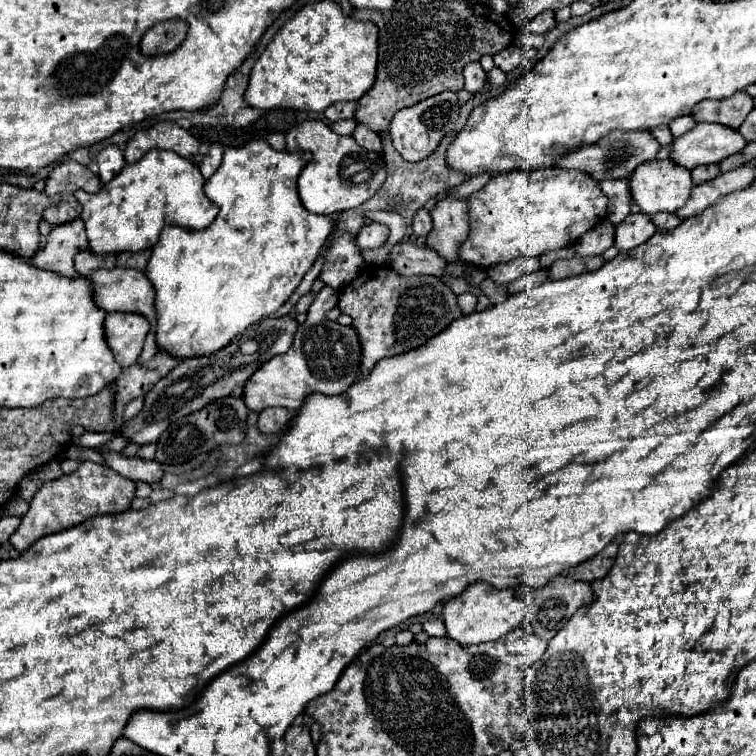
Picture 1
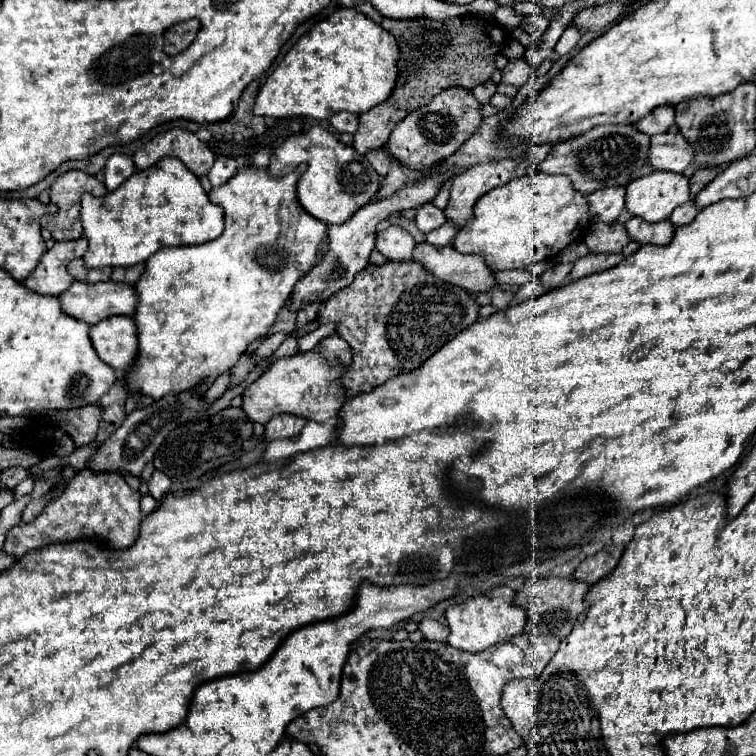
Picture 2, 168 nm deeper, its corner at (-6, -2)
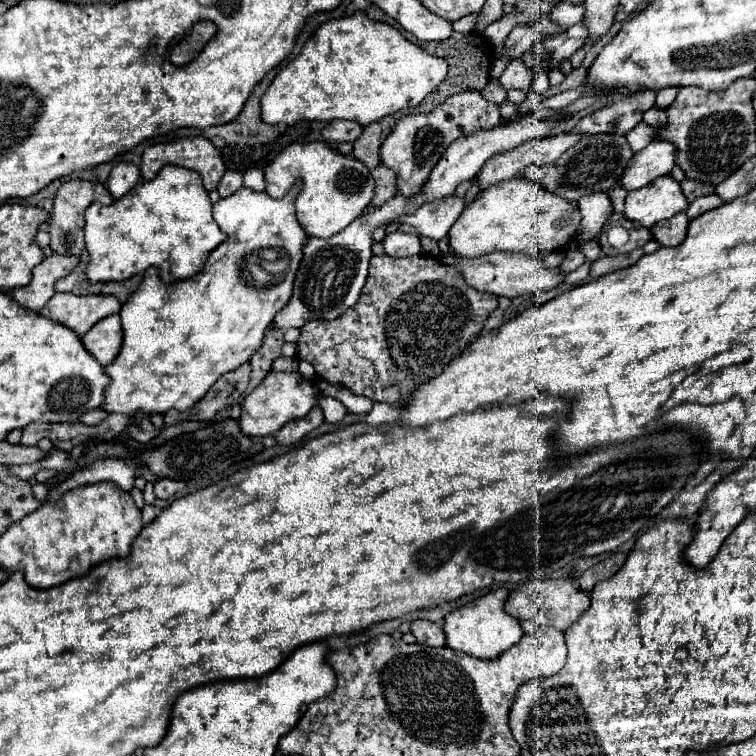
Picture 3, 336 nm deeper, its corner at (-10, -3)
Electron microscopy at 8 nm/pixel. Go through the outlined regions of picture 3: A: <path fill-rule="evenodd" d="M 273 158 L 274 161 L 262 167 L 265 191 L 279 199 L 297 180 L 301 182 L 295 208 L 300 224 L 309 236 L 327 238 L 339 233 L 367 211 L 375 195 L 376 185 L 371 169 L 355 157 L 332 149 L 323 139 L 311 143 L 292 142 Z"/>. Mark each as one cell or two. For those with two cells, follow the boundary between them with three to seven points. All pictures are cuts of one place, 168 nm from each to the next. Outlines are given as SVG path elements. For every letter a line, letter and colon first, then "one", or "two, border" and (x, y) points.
A: one

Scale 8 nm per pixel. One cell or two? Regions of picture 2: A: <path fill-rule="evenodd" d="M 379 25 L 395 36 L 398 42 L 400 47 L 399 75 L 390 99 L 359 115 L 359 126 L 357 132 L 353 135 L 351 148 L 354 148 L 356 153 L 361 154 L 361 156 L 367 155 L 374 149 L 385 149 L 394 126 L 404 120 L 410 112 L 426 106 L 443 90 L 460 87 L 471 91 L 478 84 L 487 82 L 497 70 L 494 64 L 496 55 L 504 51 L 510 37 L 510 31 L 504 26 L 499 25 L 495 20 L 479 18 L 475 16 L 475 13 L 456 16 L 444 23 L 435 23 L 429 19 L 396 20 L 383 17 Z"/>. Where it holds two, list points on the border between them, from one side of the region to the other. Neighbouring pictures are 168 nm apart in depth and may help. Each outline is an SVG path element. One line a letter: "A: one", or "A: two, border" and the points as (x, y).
A: one

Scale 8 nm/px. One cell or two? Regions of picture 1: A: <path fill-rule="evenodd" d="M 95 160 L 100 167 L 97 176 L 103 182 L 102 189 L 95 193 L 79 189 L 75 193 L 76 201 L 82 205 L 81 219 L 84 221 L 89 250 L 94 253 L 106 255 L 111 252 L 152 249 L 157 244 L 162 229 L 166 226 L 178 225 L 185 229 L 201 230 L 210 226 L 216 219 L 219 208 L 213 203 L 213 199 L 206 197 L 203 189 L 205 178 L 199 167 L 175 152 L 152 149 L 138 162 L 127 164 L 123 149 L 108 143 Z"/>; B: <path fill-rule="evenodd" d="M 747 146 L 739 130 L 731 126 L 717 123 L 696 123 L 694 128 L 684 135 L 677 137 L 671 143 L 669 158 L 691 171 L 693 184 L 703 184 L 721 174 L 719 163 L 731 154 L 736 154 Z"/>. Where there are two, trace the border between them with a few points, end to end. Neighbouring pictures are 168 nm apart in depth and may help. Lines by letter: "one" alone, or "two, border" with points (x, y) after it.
A: two, border (126, 164), (115, 174), (103, 184)
B: two, border (718, 163), (700, 164), (690, 170)

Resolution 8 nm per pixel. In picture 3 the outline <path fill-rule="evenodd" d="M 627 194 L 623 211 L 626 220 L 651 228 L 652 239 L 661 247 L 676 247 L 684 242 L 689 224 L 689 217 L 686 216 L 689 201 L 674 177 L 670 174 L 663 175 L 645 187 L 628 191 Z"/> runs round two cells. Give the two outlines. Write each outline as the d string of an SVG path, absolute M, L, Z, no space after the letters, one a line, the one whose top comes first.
M670 174L627 194L623 217L647 228L686 212L689 204L682 186Z
M686 212L678 213L671 219L654 224L651 227L652 239L661 247L676 247L684 242L689 224L689 217Z

